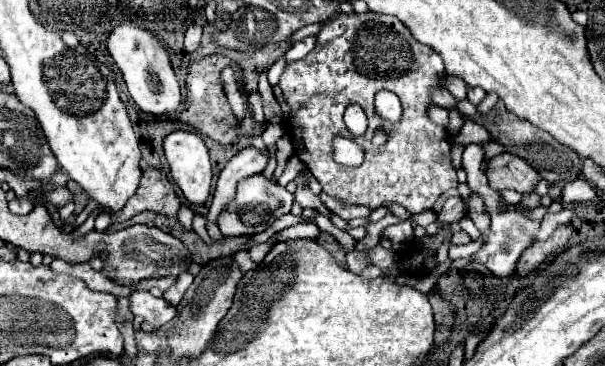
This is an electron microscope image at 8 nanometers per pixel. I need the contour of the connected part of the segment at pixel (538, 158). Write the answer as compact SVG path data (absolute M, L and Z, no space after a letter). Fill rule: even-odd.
M497 101L495 109L489 111L487 115L463 115L463 119L471 119L473 123L479 123L483 125L487 131L489 131L489 137L491 141L499 143L505 147L505 153L513 153L513 155L519 155L523 157L529 165L533 165L533 169L537 169L539 177L549 181L549 183L569 183L569 181L575 181L581 177L581 169L583 169L583 159L569 147L565 145L559 145L549 133L537 129L535 125L531 125L529 121L523 121L523 119L517 119L513 113L509 113L505 109L505 105L501 101Z

